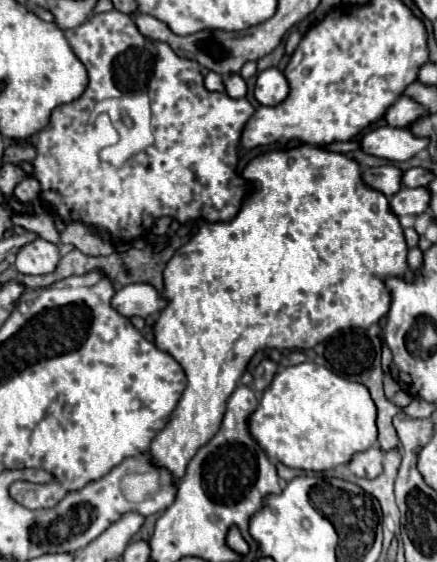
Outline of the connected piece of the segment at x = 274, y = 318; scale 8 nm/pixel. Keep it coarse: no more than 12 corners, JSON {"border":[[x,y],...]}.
{"border":[[359,165],[243,169],[163,271],[187,387],[147,455],[175,483],[255,351],[389,311],[407,243]]}

